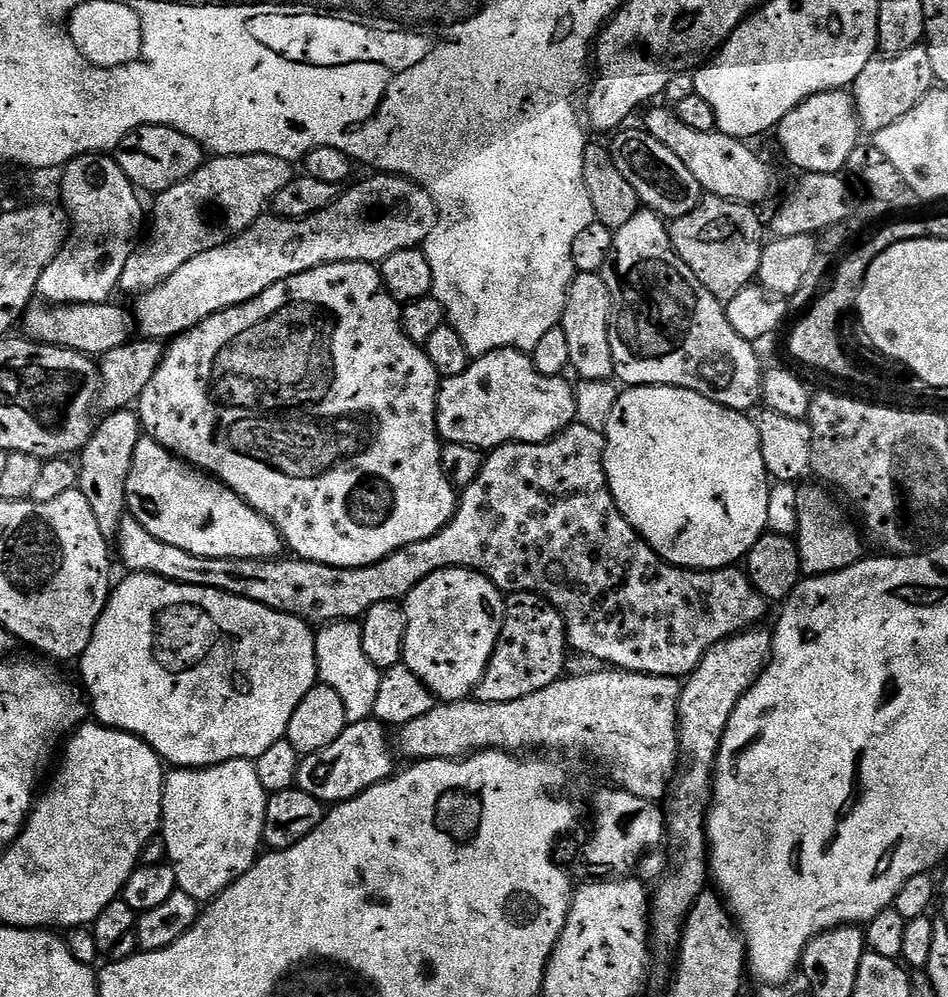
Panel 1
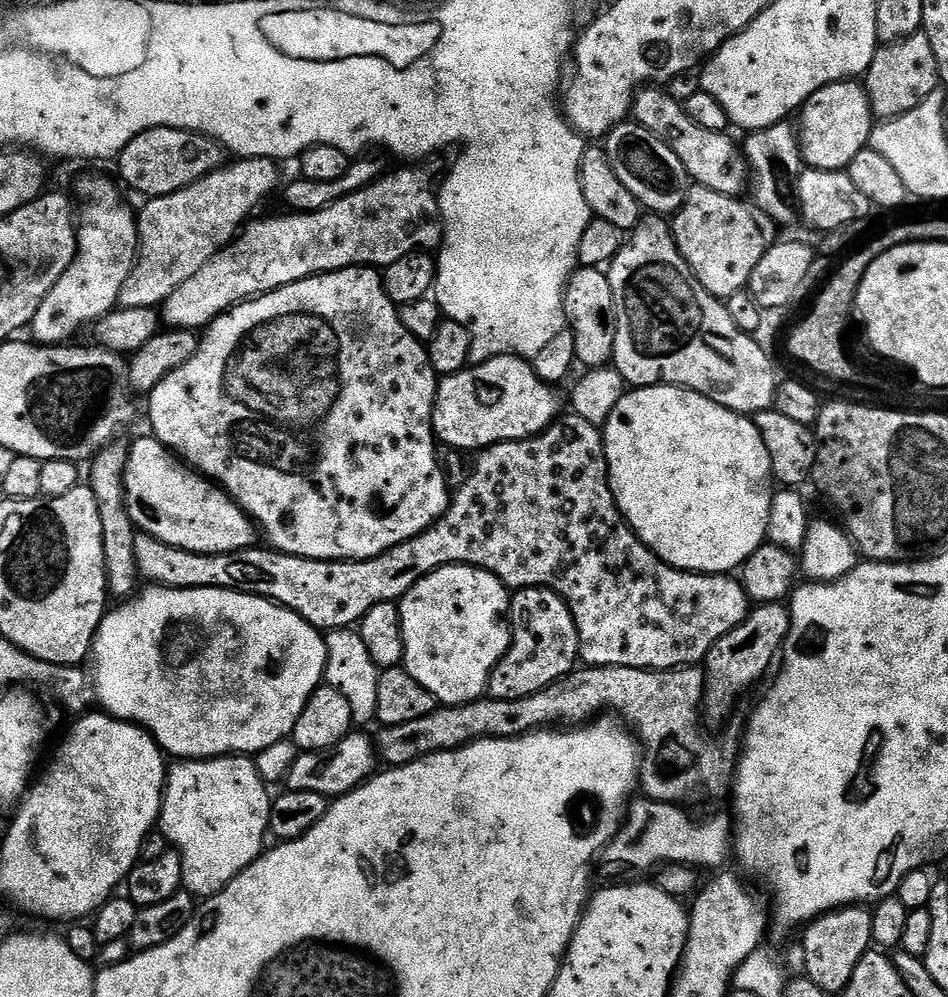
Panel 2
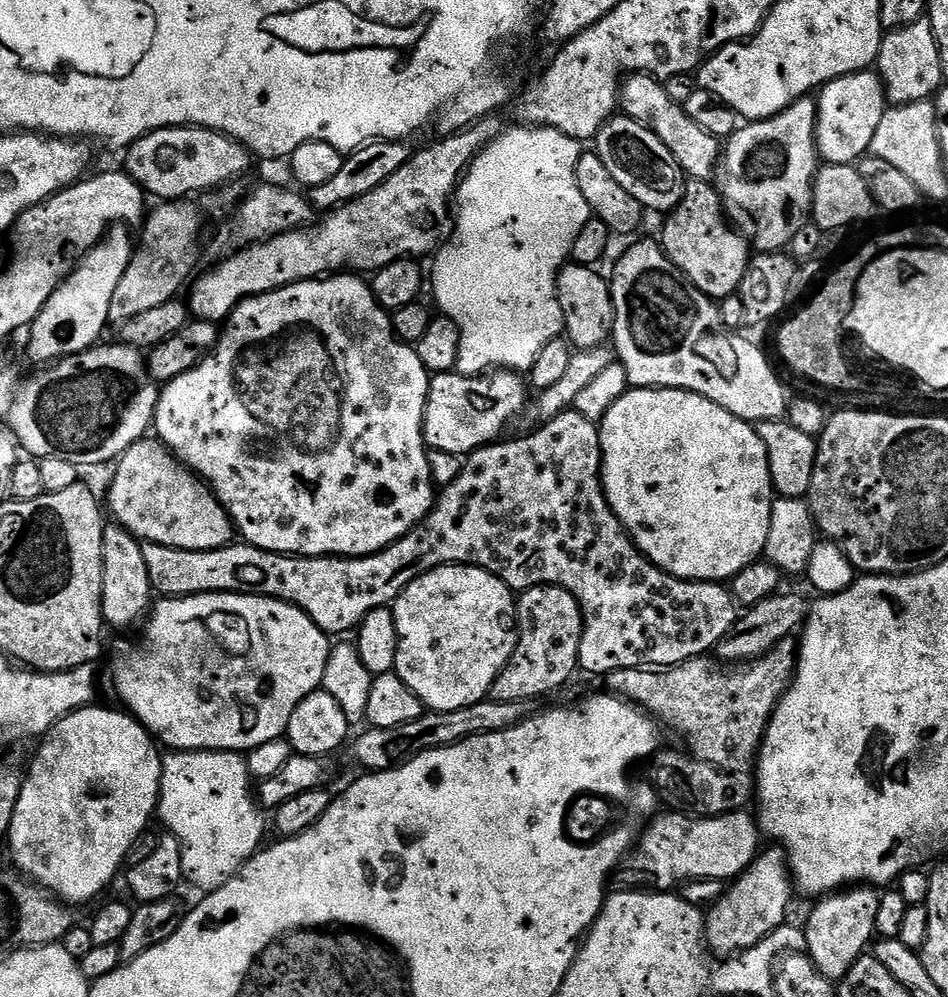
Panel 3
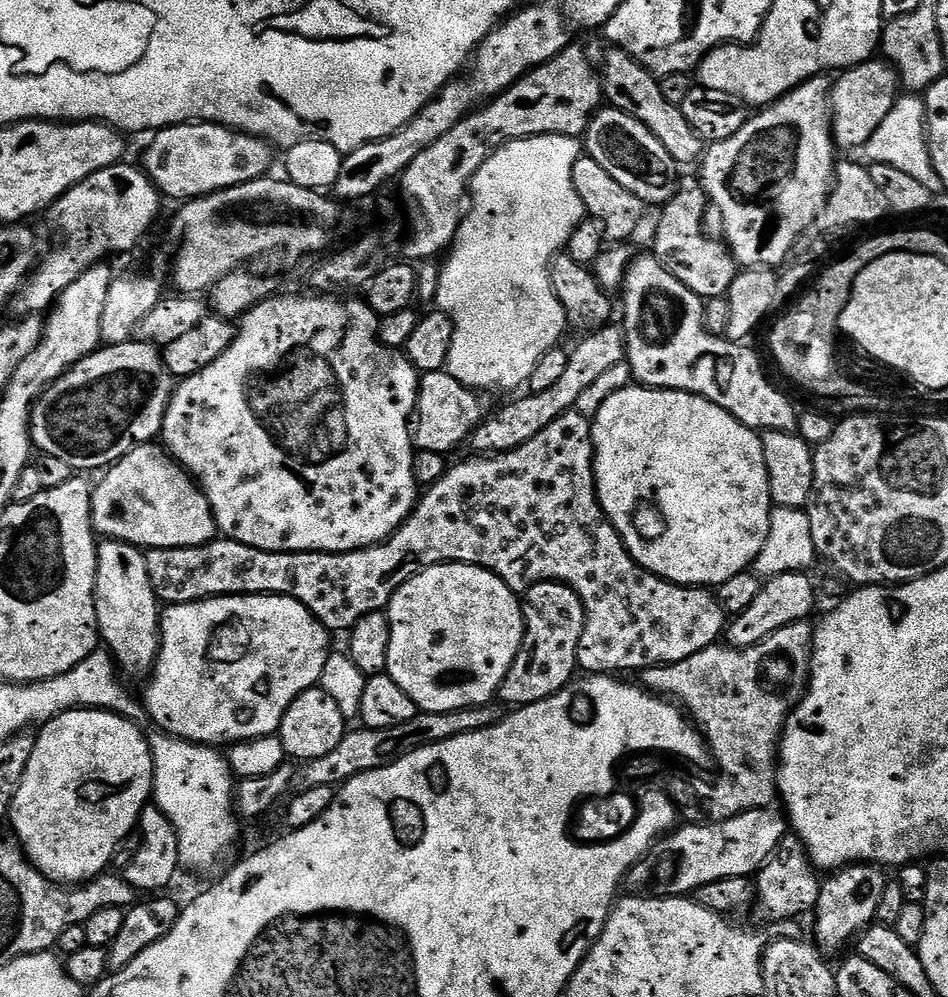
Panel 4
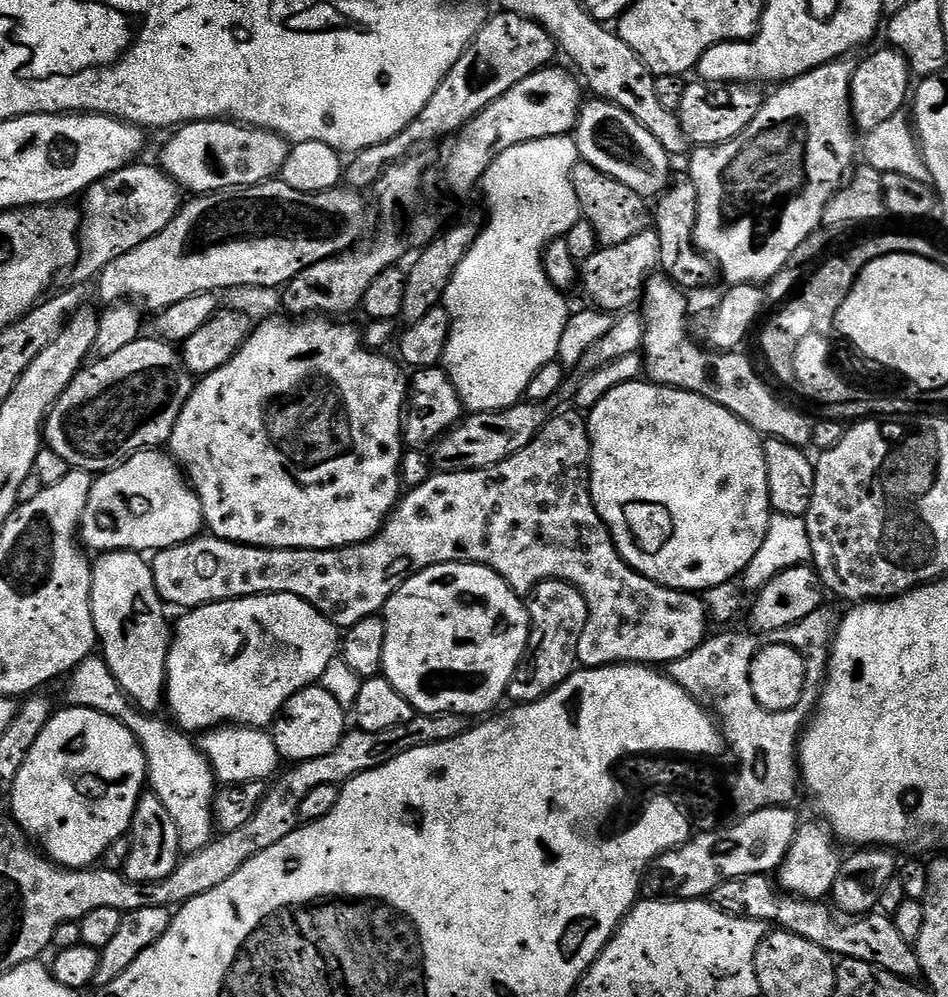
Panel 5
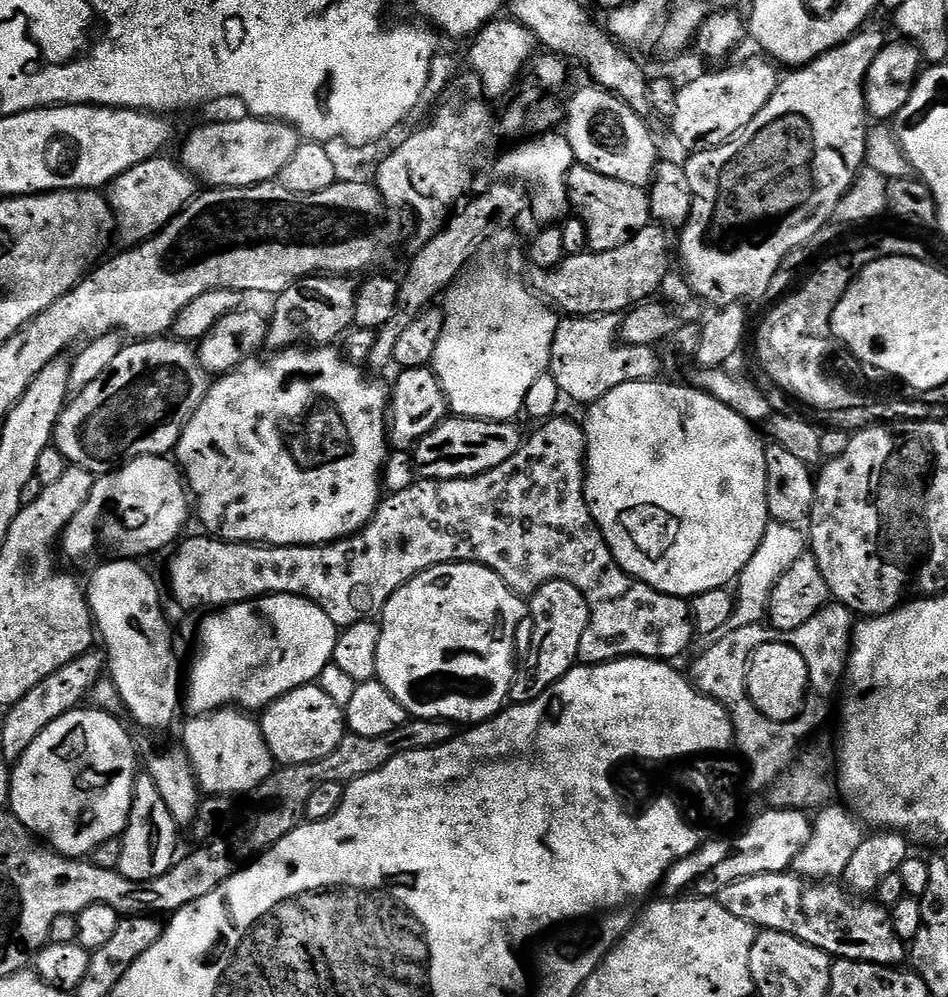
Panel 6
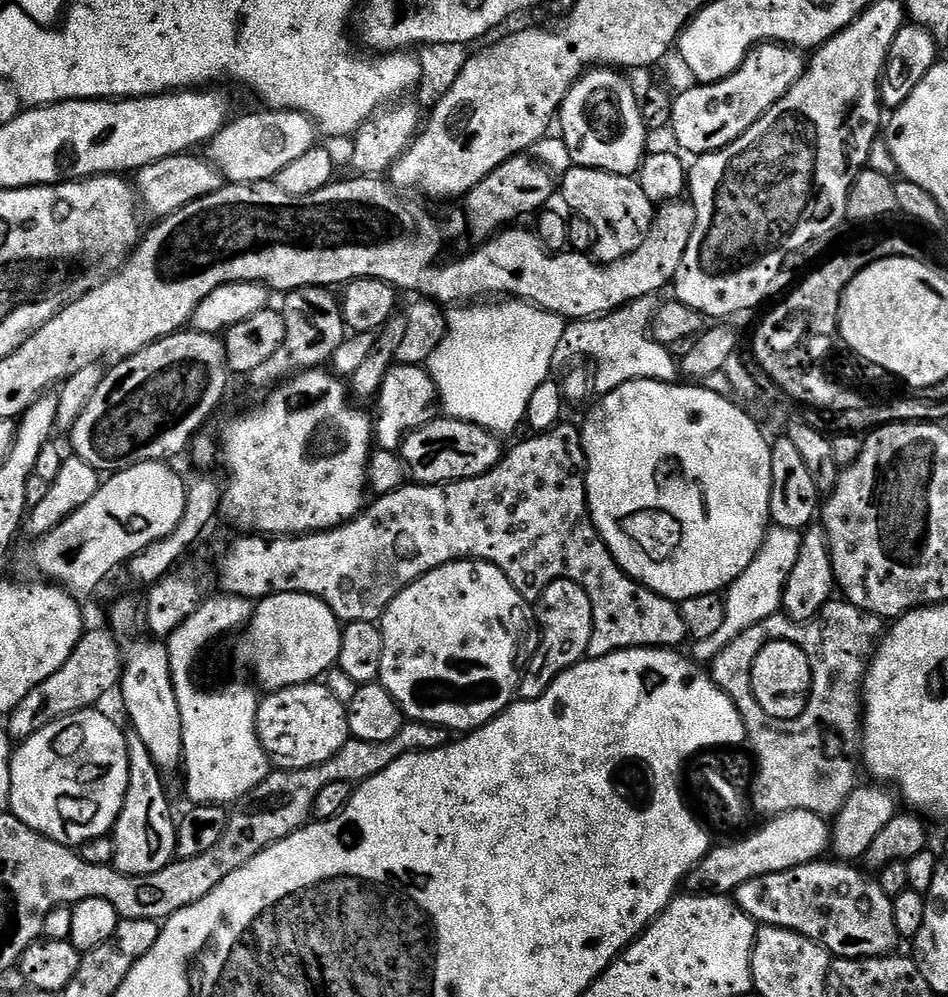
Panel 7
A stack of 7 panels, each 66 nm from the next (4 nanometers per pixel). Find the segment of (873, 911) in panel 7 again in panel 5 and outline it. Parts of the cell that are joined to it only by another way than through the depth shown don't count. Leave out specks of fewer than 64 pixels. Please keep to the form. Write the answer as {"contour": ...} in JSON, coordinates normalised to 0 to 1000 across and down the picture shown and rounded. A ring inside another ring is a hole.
{"contour":[[[809,878],[785,879],[762,885],[749,896],[749,906],[771,919],[805,923],[820,932],[842,937],[854,945],[866,947],[883,960],[918,965],[922,969],[939,973],[939,977],[954,980],[955,983],[965,984],[970,979],[965,950],[958,947],[951,937],[947,937],[944,922],[927,914],[918,915],[915,919],[900,919],[891,922],[891,927],[885,927],[881,923],[883,920],[879,912],[872,906],[832,898]]]}

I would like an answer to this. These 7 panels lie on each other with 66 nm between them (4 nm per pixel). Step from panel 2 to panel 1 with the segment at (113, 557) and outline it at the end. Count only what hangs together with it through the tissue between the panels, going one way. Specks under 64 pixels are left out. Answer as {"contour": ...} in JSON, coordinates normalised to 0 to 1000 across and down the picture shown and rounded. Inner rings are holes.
{"contour":[[[142,412],[120,413],[109,418],[107,425],[100,426],[97,438],[82,457],[84,474],[83,491],[91,495],[99,520],[103,520],[103,532],[115,540],[120,540],[133,516],[133,483],[137,479],[137,467],[141,463],[141,451],[150,439],[150,426]]]}

